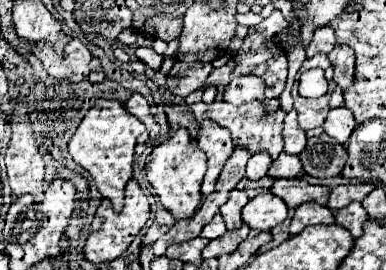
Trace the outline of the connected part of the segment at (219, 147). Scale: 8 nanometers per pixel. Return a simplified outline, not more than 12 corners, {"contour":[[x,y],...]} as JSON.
{"contour":[[202,119],[196,139],[208,155],[202,195],[214,191],[234,151],[230,131]]}

